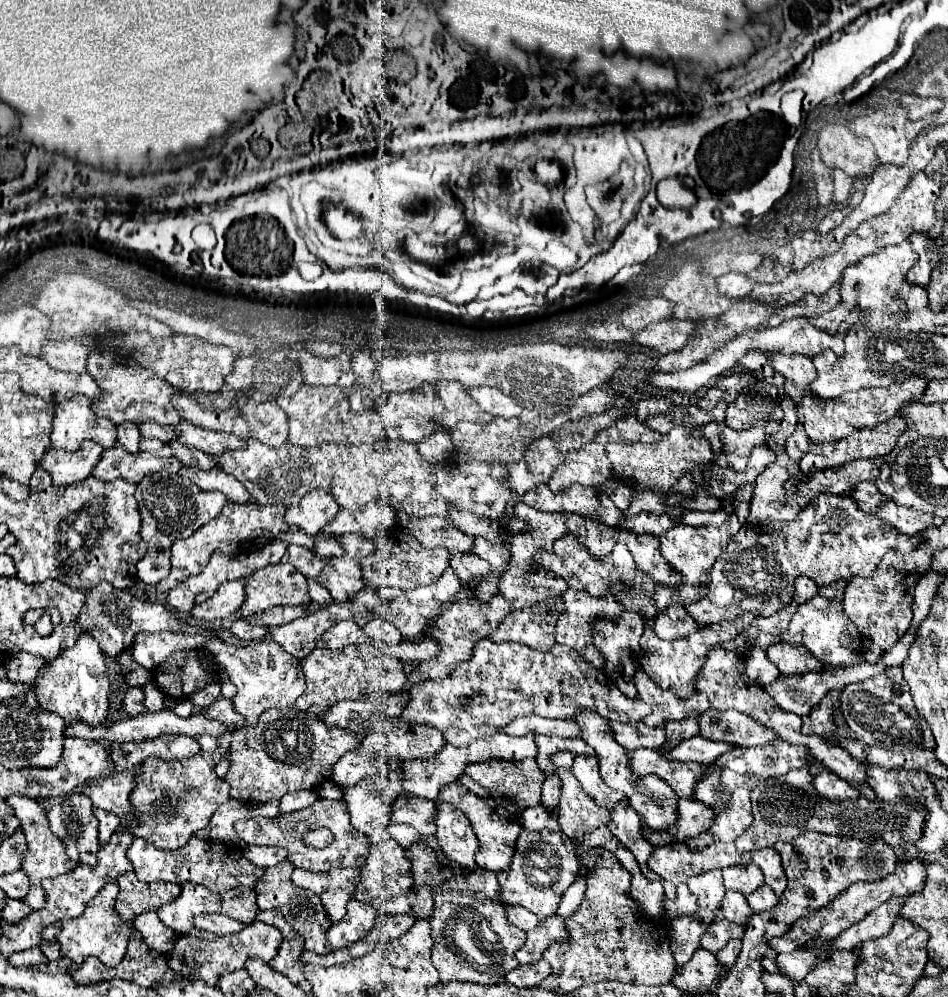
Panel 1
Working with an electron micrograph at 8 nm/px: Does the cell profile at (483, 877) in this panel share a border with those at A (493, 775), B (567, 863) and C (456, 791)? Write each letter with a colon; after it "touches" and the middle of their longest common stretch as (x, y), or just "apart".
A: apart
B: touches (498, 890)
C: touches (487, 870)

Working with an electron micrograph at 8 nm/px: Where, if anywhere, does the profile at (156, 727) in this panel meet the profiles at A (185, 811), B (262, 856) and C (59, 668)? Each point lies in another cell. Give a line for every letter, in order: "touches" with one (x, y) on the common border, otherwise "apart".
A: touches (224, 733)
B: apart
C: touches (85, 722)

